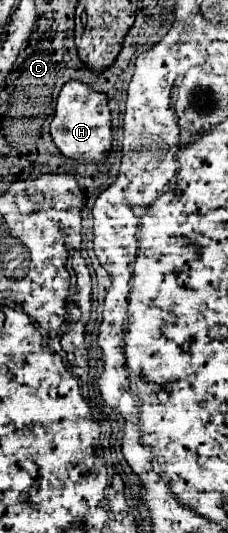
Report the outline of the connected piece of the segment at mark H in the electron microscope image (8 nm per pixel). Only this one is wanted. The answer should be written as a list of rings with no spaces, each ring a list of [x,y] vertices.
[[[81,80],[65,82],[51,120],[51,138],[55,146],[69,158],[83,158],[87,162],[103,160],[111,148],[111,112],[107,94],[91,88]]]

